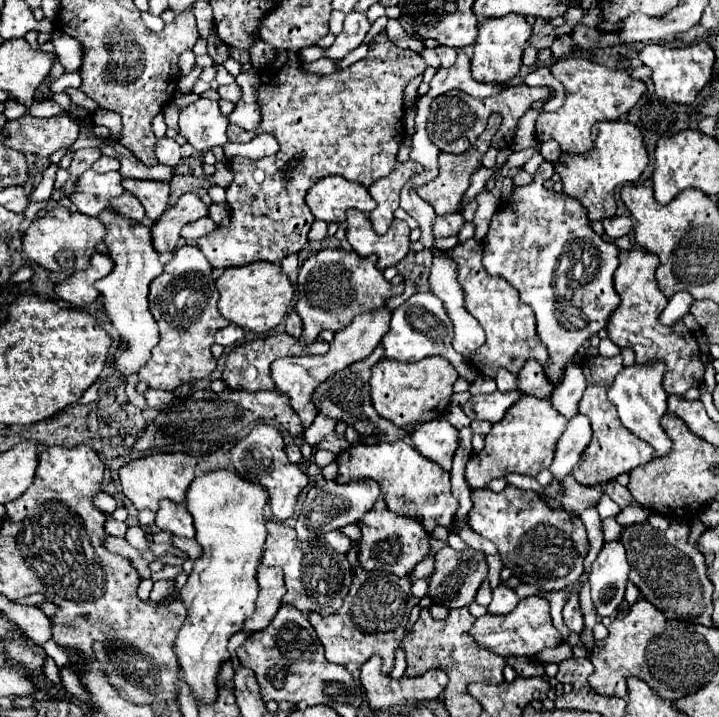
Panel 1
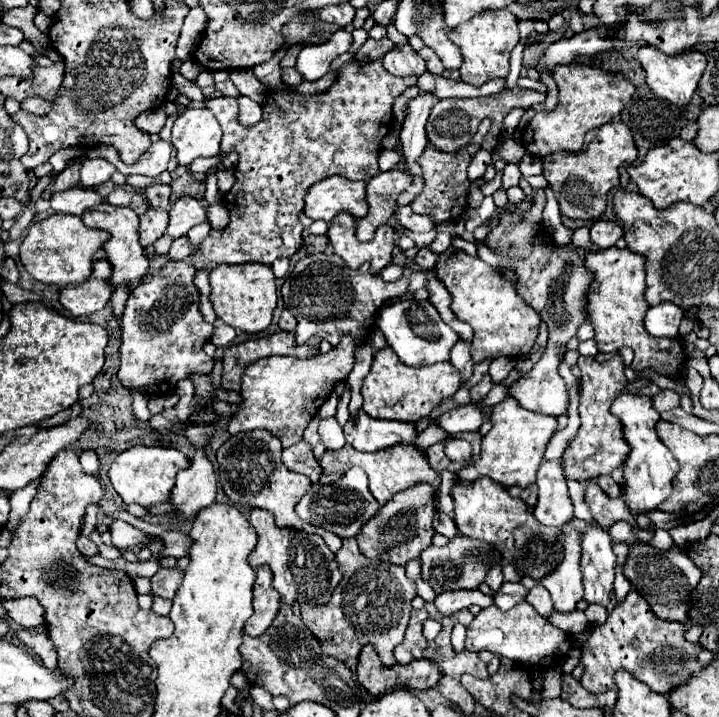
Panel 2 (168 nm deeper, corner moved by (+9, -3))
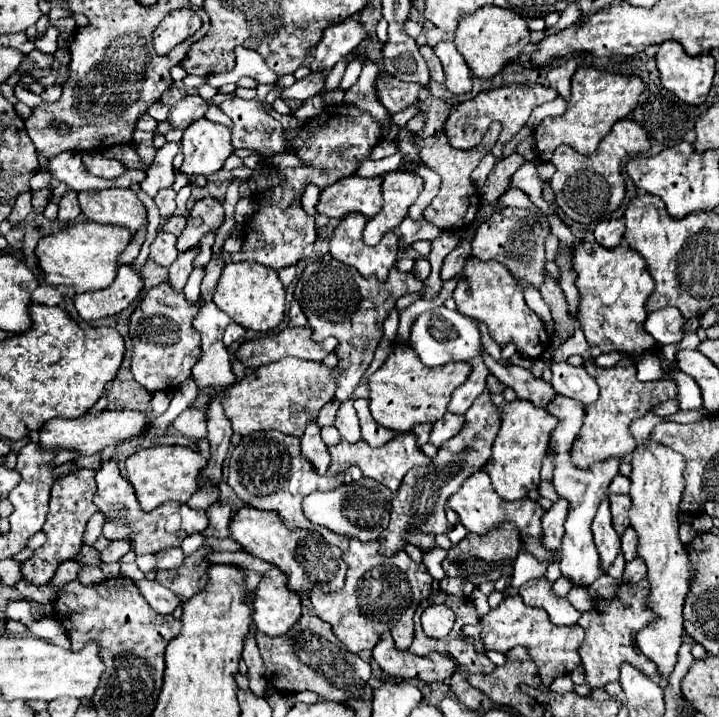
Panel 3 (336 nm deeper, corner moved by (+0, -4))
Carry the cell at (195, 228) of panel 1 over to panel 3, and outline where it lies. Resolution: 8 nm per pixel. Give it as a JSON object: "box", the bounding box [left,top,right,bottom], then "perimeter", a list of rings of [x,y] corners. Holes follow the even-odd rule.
{"box":[168,249,198,291],"perimeter":[[[188,249],[188,251],[180,253],[178,259],[170,265],[168,283],[172,285],[172,289],[176,289],[176,291],[184,289],[184,285],[188,281],[188,275],[192,273],[192,261],[194,261],[196,255],[198,255],[198,249]]]}

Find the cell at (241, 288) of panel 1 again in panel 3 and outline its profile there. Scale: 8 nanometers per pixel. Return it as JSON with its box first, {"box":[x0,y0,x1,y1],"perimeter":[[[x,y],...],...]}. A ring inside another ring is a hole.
{"box":[214,261,286,331],"perimeter":[[[256,261],[228,263],[222,269],[222,277],[214,293],[214,303],[234,323],[254,331],[268,331],[278,327],[280,321],[284,319],[284,309],[286,309],[284,285],[278,279],[278,273],[274,269],[268,269],[266,265],[260,265]]]}

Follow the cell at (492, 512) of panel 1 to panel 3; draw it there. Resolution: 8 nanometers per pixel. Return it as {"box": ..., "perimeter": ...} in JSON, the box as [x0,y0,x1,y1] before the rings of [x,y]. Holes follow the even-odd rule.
{"box":[448,471,558,561],"perimeter":[[[478,471],[474,475],[470,475],[462,487],[448,499],[450,509],[454,509],[462,521],[462,525],[472,531],[472,533],[488,533],[492,527],[500,525],[502,521],[510,521],[514,523],[520,533],[522,533],[522,541],[526,545],[526,549],[540,561],[548,561],[554,555],[558,555],[556,551],[548,551],[540,545],[540,537],[542,537],[542,527],[540,527],[540,519],[544,515],[544,509],[534,503],[532,499],[520,499],[520,501],[502,501],[502,497],[498,497],[498,493],[492,489],[490,477],[486,471]]]}

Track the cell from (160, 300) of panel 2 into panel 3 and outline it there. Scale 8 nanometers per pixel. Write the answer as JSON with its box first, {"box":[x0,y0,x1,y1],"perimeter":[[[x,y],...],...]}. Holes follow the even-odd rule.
{"box":[130,283,200,393],"perimeter":[[[168,283],[152,287],[140,301],[130,319],[132,339],[132,375],[150,393],[158,389],[176,389],[192,373],[196,357],[200,357],[200,333],[192,327],[198,305],[190,305],[182,291],[174,291]]]}

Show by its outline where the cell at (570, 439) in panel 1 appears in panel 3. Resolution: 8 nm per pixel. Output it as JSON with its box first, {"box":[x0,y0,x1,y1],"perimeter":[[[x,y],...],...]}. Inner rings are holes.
{"box":[542,499,568,551],"perimeter":[[[560,499],[542,517],[542,545],[548,547],[548,551],[560,549],[566,515],[568,515],[568,501]]]}

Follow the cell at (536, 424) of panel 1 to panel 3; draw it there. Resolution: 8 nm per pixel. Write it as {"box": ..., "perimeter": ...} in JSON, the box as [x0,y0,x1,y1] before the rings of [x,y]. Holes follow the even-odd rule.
{"box":[486,399,556,501],"perimeter":[[[514,399],[502,407],[502,425],[492,447],[492,457],[486,463],[486,473],[492,479],[492,487],[504,501],[516,501],[526,497],[540,485],[540,467],[548,449],[550,433],[556,427],[556,417],[544,409],[536,409],[530,401]]]}

